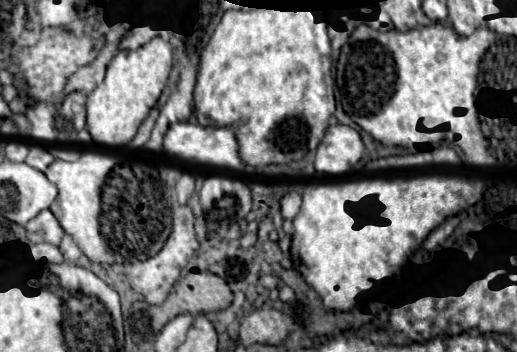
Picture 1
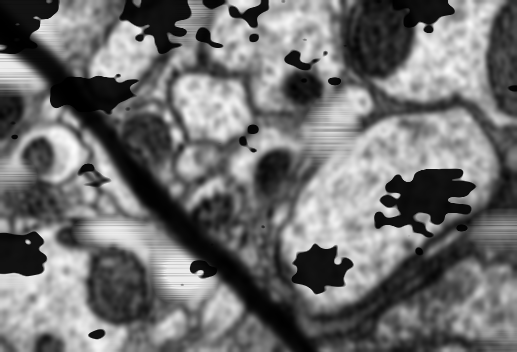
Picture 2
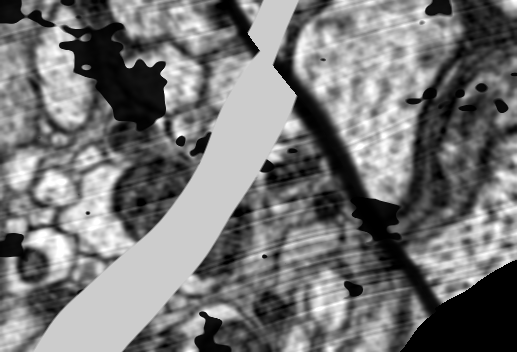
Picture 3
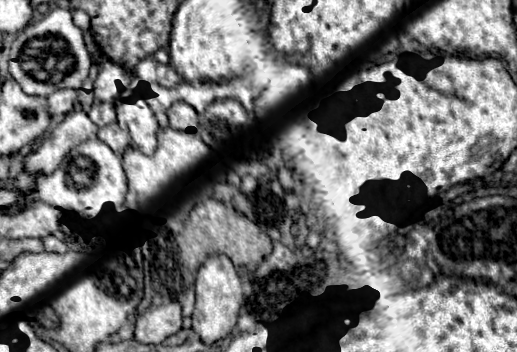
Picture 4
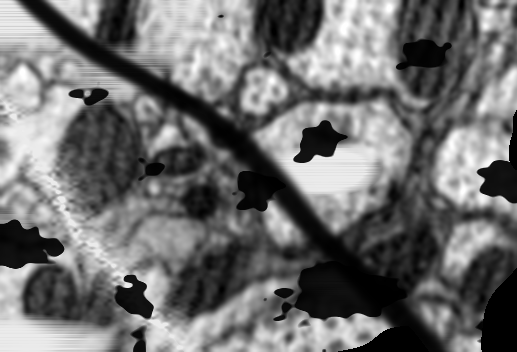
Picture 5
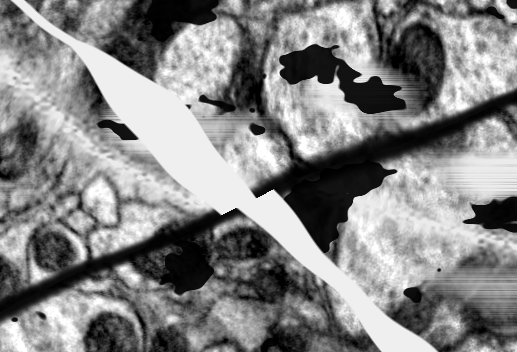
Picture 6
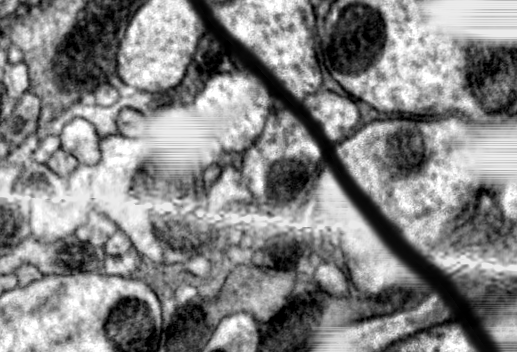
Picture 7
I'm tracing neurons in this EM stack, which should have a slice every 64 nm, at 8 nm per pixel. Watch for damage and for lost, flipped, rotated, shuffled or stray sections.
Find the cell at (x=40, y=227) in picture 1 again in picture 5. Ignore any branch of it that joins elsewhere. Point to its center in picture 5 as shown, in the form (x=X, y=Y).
(x=18, y=200)

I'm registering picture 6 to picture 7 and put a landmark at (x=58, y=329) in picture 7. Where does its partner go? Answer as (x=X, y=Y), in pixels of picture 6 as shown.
(x=39, y=334)

